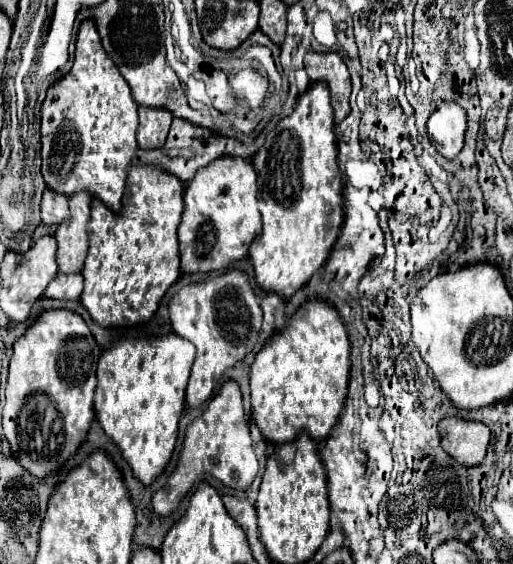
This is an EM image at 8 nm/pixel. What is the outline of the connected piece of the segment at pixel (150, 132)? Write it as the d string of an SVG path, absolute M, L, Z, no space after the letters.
M139 105L139 119L141 119L139 131L137 131L139 147L151 149L151 147L163 145L163 141L167 139L173 115L167 109L149 109Z

